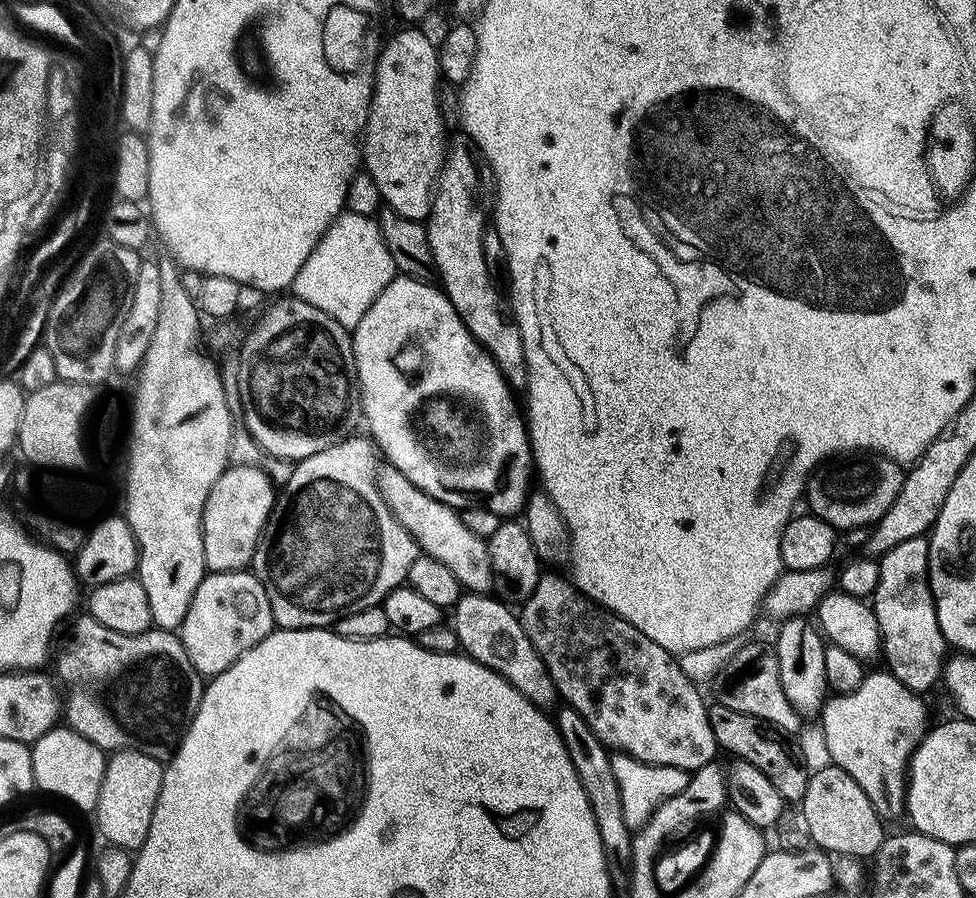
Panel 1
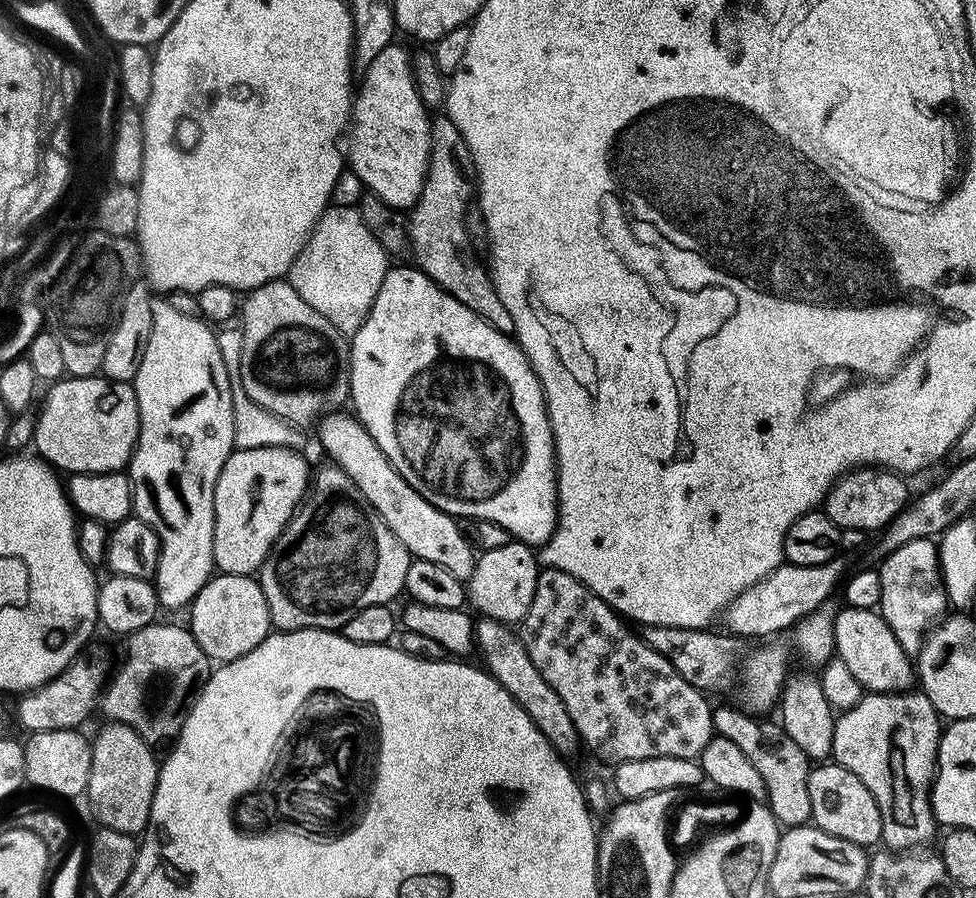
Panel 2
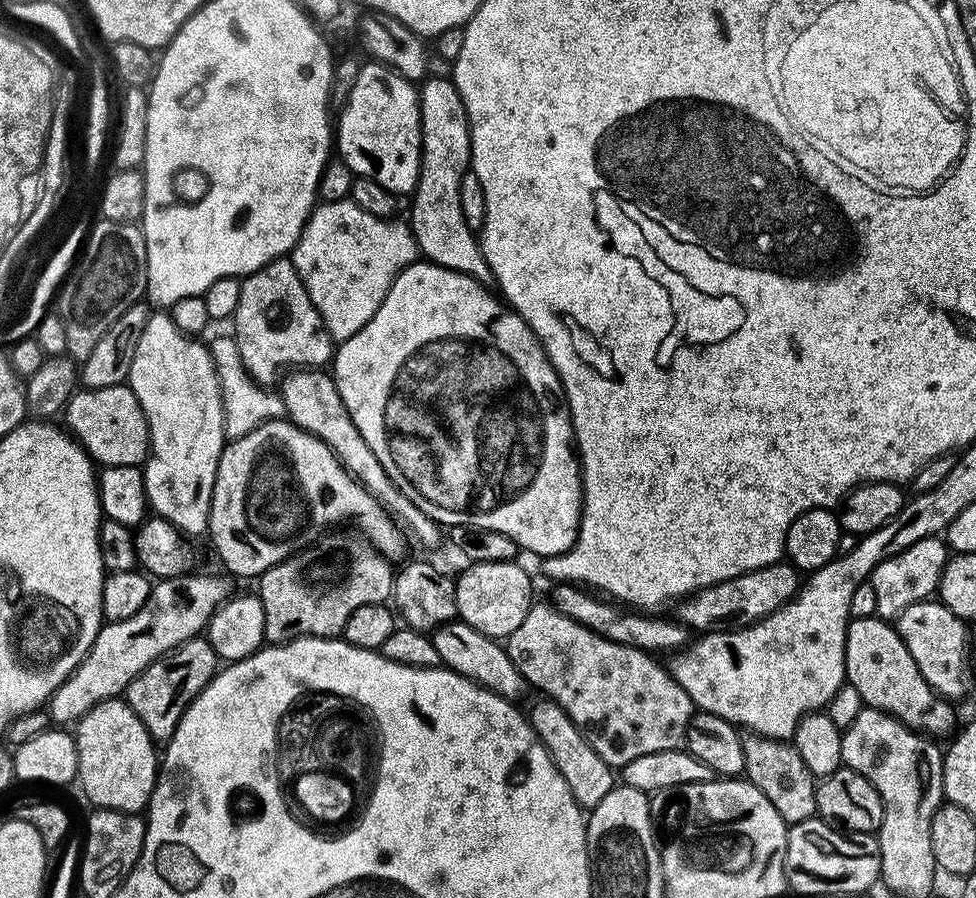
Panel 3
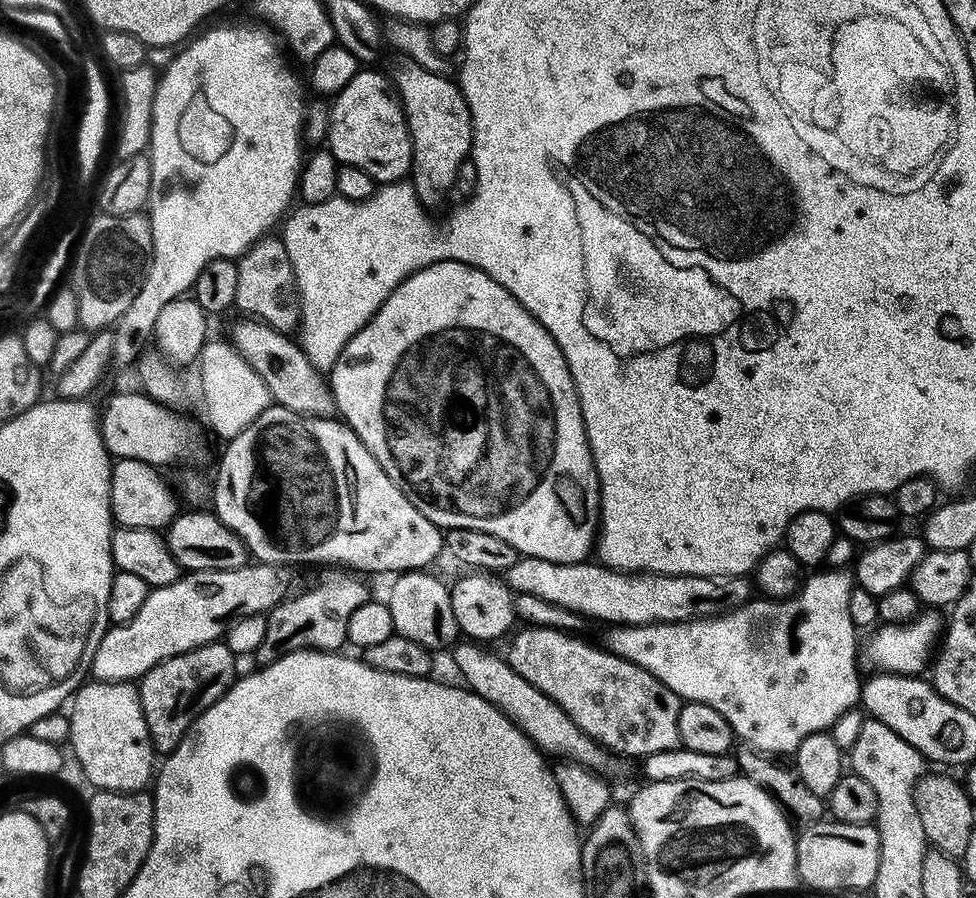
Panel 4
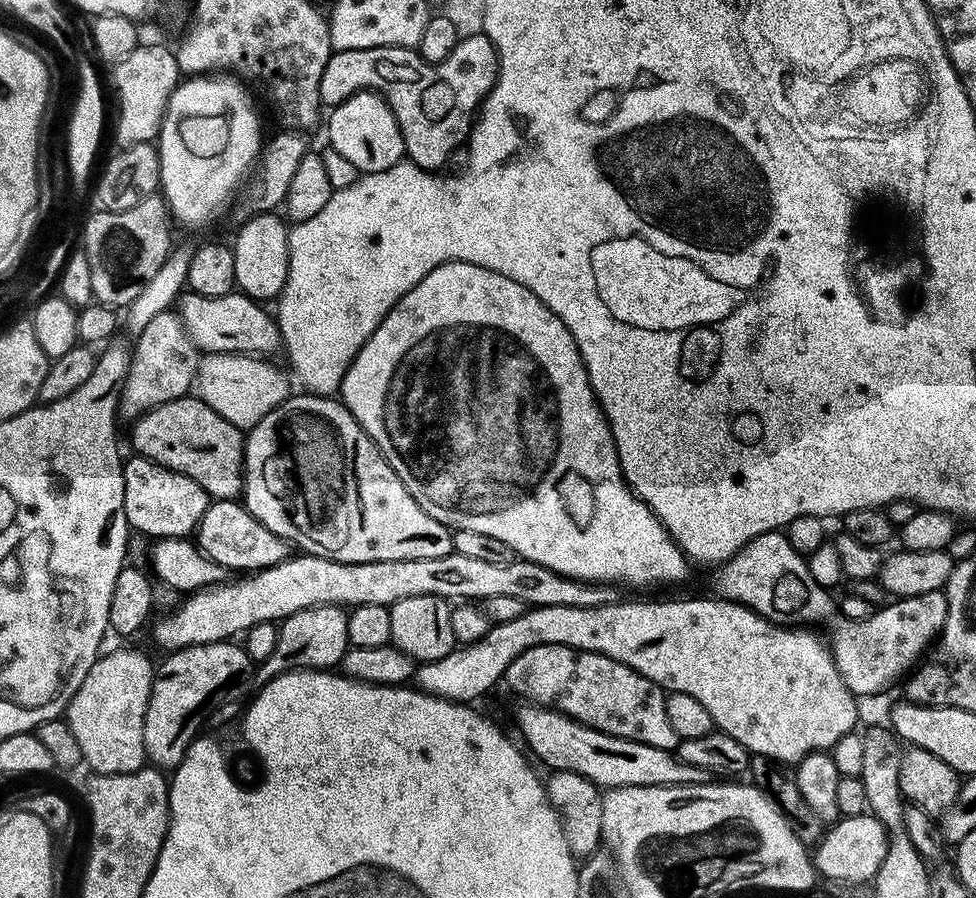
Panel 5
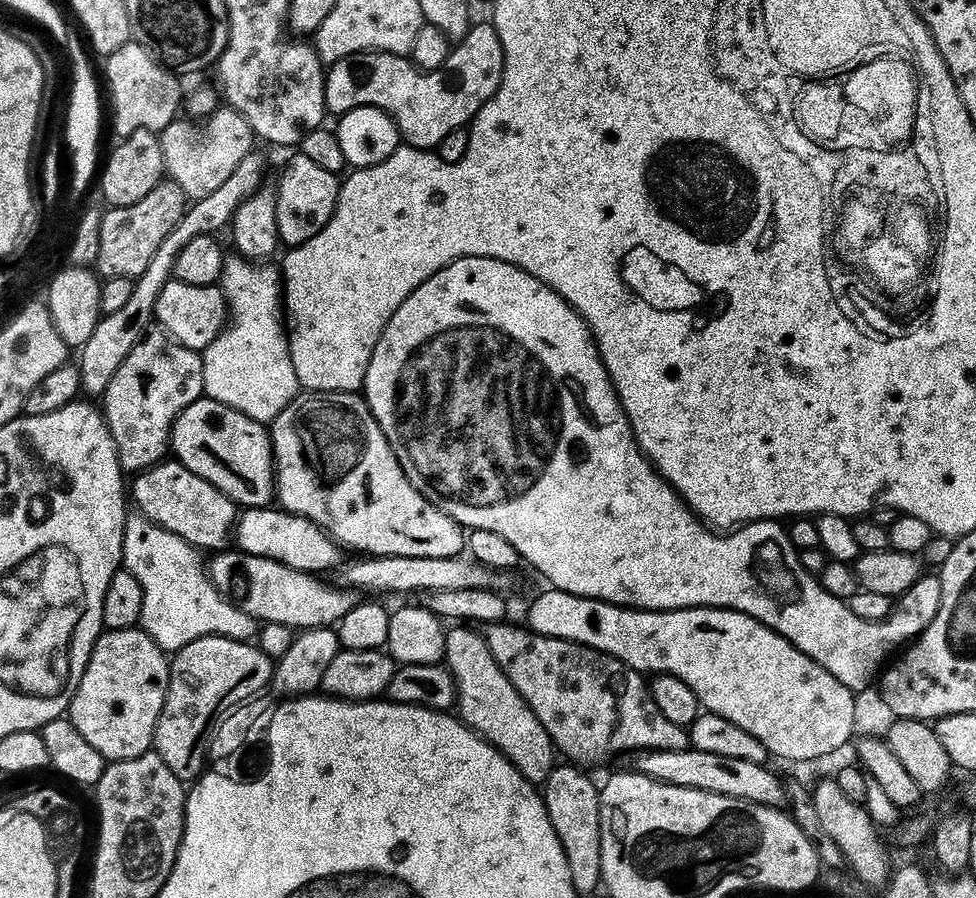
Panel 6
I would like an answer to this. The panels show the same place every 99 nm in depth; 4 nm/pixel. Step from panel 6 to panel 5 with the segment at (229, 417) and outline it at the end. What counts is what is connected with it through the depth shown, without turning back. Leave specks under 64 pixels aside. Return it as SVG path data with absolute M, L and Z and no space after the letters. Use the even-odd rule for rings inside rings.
M189 394L145 412L131 428L135 455L194 478L212 500L236 500L241 493L245 435L199 395Z

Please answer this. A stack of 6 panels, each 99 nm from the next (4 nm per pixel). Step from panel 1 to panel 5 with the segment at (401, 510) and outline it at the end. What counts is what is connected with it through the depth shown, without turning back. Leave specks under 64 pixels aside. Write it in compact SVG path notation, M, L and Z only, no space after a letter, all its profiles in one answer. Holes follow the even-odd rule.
M188 290L179 297L178 311L190 338L196 343L201 353L245 353L255 357L268 358L271 352L280 352L282 341L280 339L280 327L276 324L275 315L268 312L263 303L251 300L239 290L233 290L230 294L218 294L218 298L210 298L206 294Z

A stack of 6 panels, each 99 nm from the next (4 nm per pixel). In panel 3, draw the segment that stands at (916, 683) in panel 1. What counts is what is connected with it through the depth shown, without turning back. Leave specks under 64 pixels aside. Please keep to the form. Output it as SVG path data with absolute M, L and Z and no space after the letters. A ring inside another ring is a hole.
M931 536L922 538L922 542L914 542L914 546L906 546L906 550L886 558L886 562L878 562L870 577L877 602L875 615L892 622L902 614L902 610L906 610L906 606L914 606L914 602L935 597L949 555L947 543L940 536Z

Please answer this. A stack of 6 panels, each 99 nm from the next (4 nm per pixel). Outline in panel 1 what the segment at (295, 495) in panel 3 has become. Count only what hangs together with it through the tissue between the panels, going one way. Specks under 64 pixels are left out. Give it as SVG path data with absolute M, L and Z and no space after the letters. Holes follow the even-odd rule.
M237 464L229 466L220 475L218 482L214 482L204 507L204 567L208 572L234 572L247 569L251 565L256 543L262 539L264 527L278 495L271 475L263 470L263 467L255 464Z

